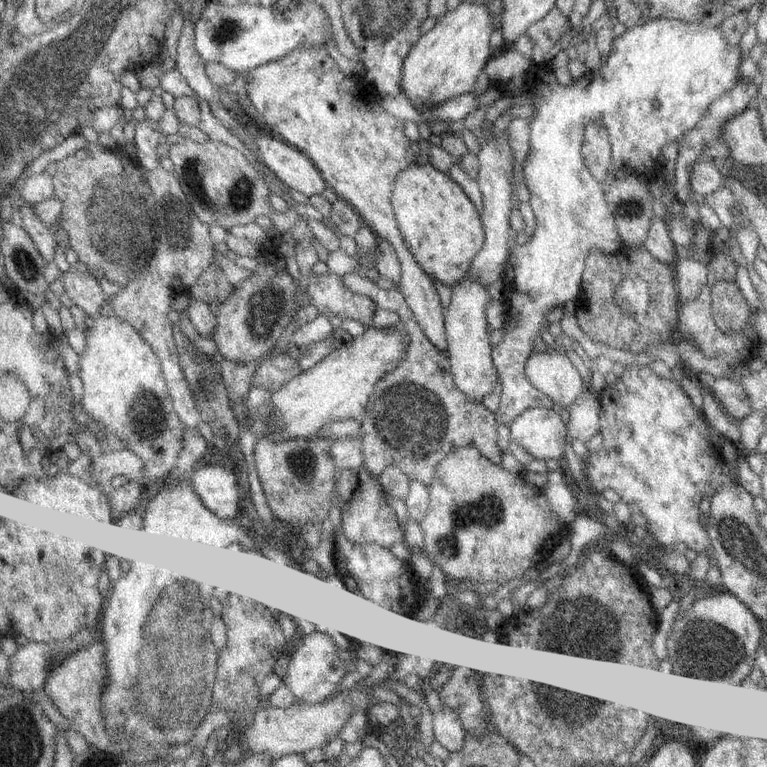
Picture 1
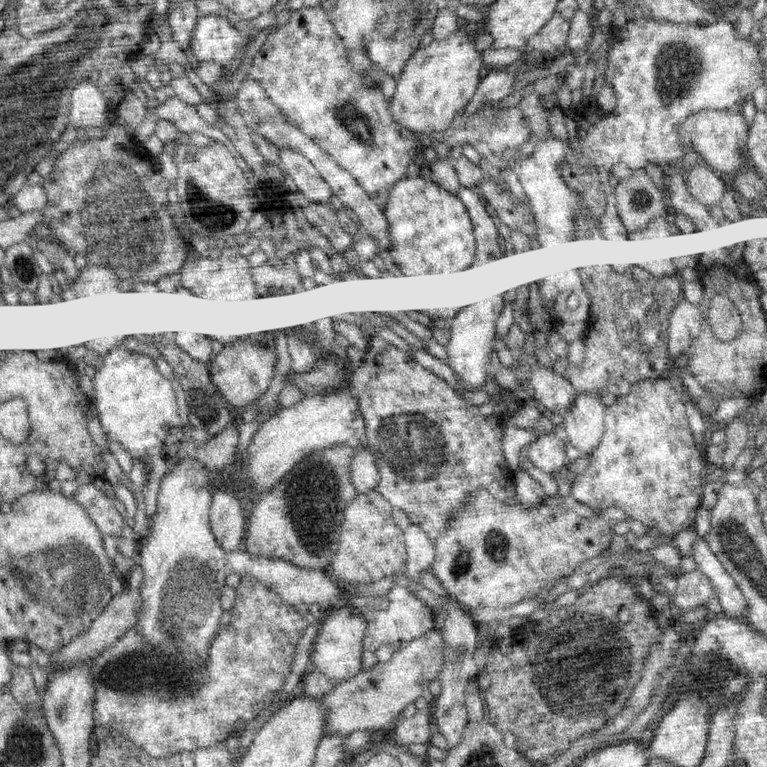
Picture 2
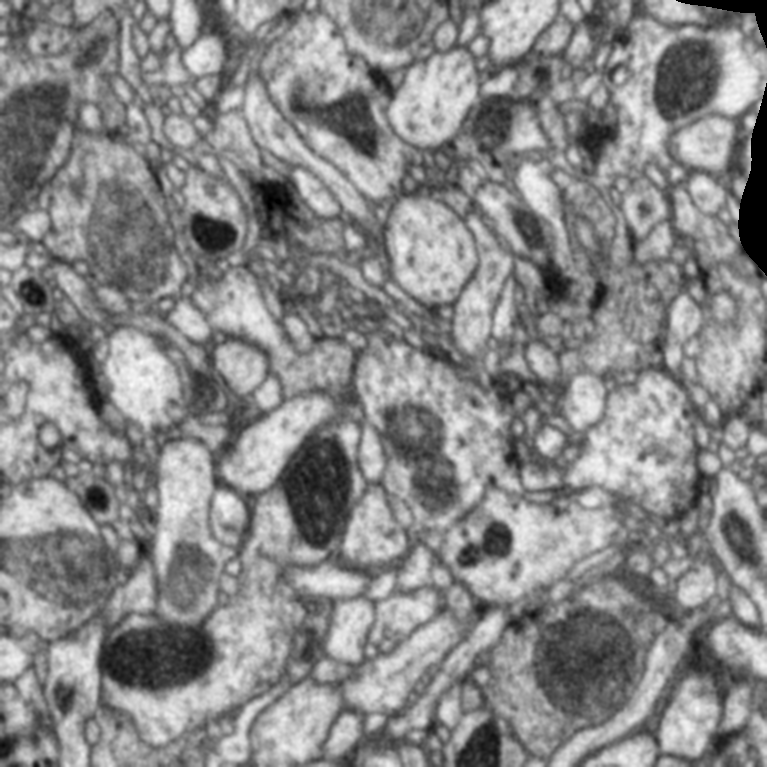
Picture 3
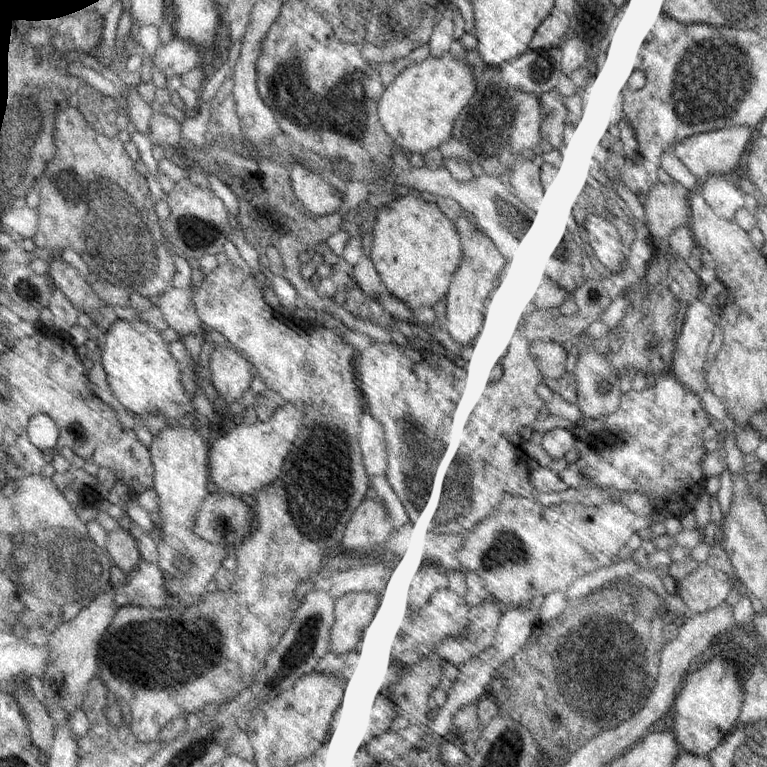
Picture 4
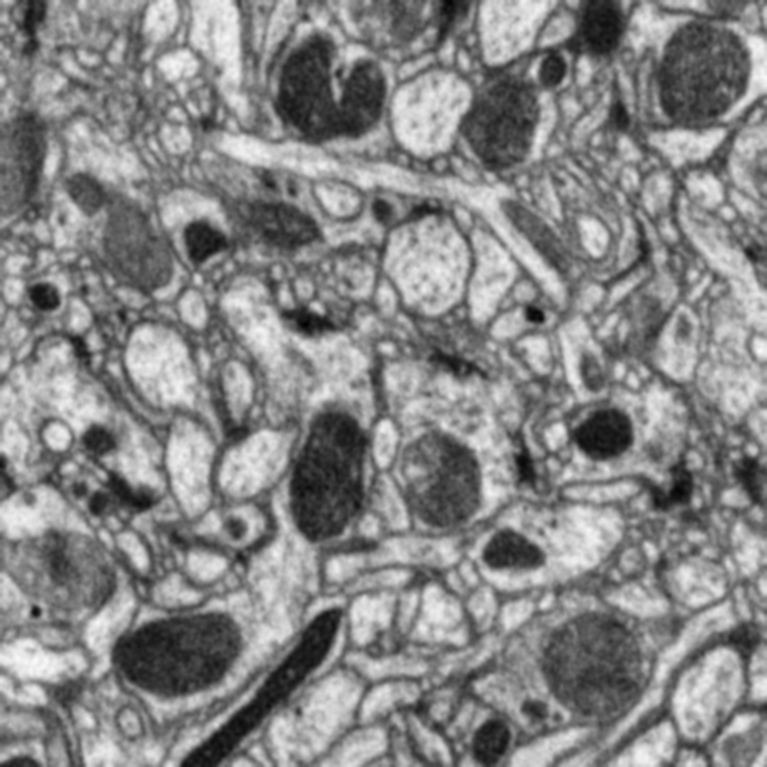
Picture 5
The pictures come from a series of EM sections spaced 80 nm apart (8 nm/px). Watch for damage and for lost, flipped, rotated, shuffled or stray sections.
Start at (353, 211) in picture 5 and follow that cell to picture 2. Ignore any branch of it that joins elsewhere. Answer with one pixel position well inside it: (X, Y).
(311, 184)

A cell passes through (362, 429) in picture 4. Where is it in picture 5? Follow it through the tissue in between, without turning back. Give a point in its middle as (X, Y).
(384, 440)

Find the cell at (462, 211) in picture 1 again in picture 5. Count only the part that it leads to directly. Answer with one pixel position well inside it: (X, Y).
(426, 259)

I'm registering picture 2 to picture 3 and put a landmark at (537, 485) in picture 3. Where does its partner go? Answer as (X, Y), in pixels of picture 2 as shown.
(538, 496)

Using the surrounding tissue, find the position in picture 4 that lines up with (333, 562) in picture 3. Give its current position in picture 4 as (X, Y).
(328, 560)

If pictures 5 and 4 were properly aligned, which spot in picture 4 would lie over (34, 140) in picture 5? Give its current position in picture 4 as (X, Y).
(22, 135)

